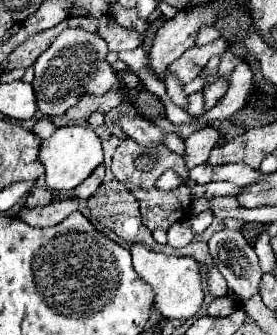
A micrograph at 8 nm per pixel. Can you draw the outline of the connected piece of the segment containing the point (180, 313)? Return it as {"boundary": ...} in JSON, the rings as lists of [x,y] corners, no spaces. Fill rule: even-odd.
{"boundary":[[[134,243],[132,249],[132,259],[134,259],[134,271],[152,285],[154,295],[156,295],[156,309],[166,317],[166,319],[190,319],[196,315],[204,301],[204,289],[202,289],[202,279],[200,279],[200,263],[192,257],[174,257],[174,255],[164,255],[164,253],[152,253],[148,247],[142,243]]]}

